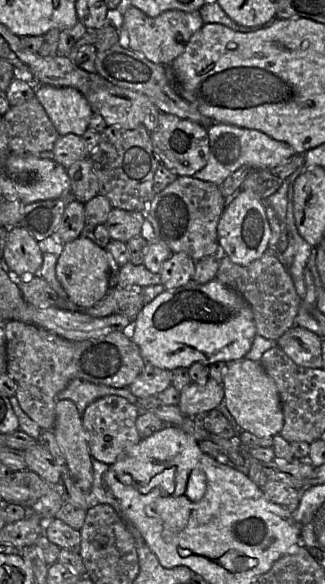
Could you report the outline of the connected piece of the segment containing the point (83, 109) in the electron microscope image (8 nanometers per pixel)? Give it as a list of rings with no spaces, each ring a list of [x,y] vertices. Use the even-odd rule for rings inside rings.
[[[40,84],[35,88],[35,97],[60,136],[82,136],[89,128],[93,110],[77,89]]]

